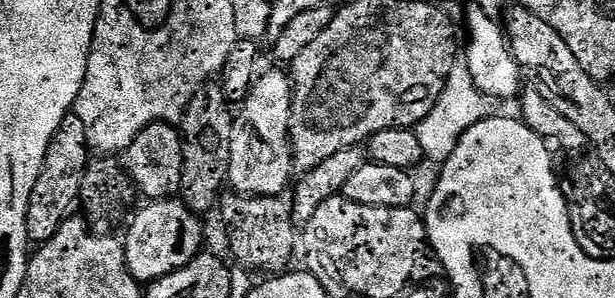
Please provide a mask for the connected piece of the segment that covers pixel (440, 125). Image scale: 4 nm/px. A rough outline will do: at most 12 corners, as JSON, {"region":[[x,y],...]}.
{"region":[[454,63],[432,112],[415,129],[428,161],[443,164],[462,135],[520,105],[482,94]]}

